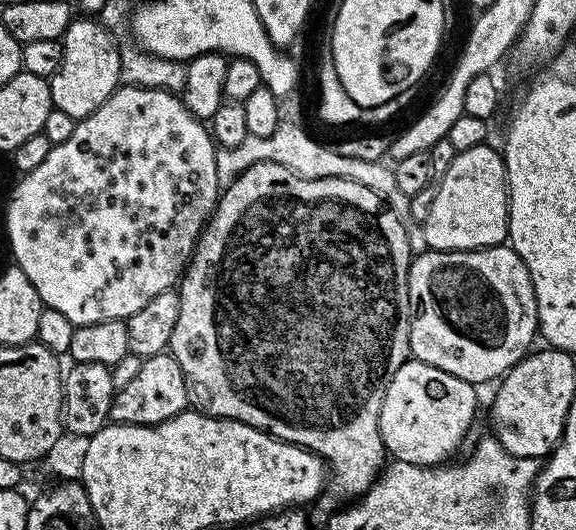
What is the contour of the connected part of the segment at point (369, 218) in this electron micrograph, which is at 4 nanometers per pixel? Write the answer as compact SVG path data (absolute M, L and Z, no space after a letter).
M261 160L254 163L250 168L243 170L228 187L222 190L220 201L217 202L216 209L212 211L212 217L209 218L208 224L200 236L200 241L197 242L196 249L192 252L192 261L188 263L188 269L184 271L182 281L178 286L180 311L178 312L178 324L174 324L174 336L172 337L170 353L173 358L178 360L178 364L182 368L182 376L188 393L188 406L202 414L209 414L211 418L229 418L235 422L245 422L248 426L263 430L265 434L270 434L282 442L289 442L295 446L302 446L306 450L311 450L317 458L326 463L327 469L330 471L330 477L326 482L327 493L332 493L336 498L348 498L344 500L352 500L357 496L363 496L372 487L373 482L376 481L382 467L385 465L386 451L384 441L380 435L382 400L386 396L386 388L390 384L394 372L398 372L398 368L402 368L402 364L409 361L410 358L410 324L412 319L408 308L408 269L412 267L413 256L408 243L408 231L405 224L400 223L400 220L402 218L399 213L389 209L381 201L379 195L371 191L370 188L356 182L354 178L304 179L291 171L290 168L283 167L280 163Z

